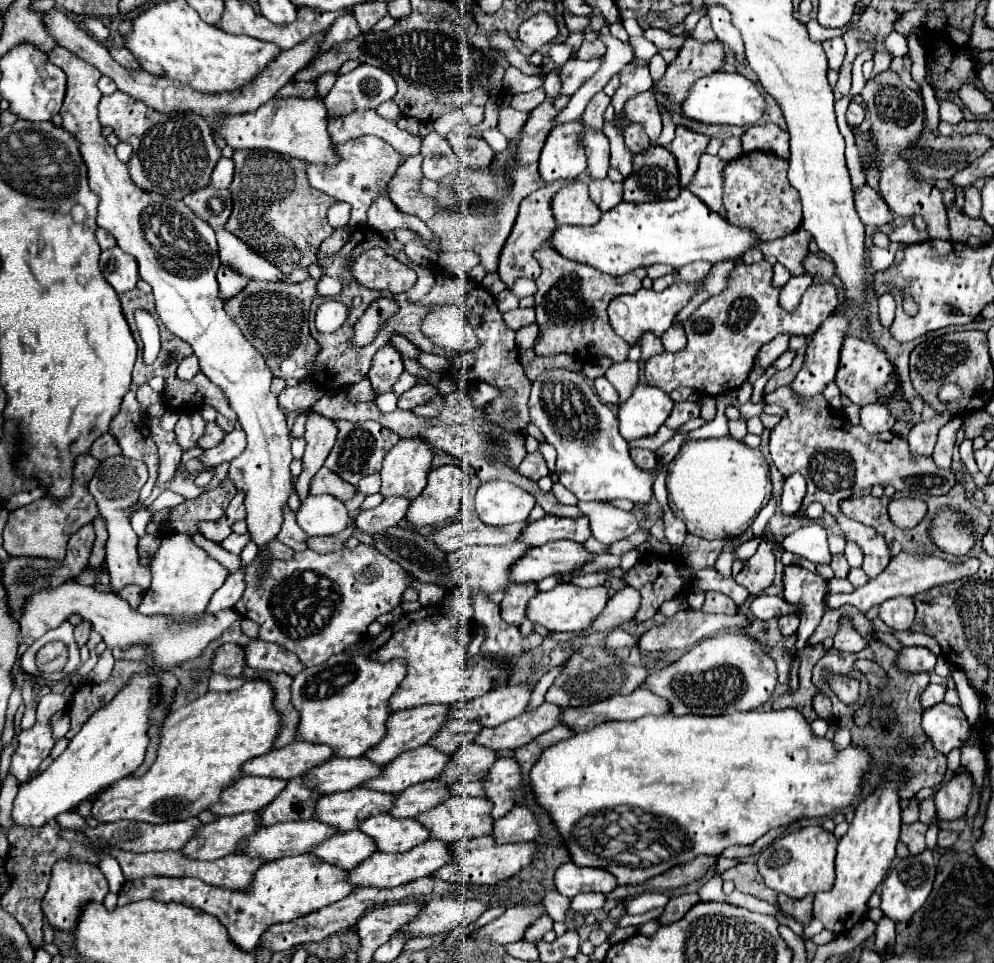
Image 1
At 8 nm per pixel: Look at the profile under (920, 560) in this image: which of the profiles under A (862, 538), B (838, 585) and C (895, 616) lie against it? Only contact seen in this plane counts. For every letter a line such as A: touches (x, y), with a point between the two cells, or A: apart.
A: touches (883, 569)
B: touches (841, 592)
C: touches (895, 597)

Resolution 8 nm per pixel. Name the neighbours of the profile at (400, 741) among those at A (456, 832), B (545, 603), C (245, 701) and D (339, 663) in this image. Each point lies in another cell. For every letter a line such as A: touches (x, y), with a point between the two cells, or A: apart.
A: apart
B: apart
C: apart
D: touches (383, 737)

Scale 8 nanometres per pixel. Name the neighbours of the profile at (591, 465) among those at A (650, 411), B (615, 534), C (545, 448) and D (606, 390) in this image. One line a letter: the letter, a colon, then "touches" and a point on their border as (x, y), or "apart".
A: touches (619, 431)
B: touches (593, 500)
C: touches (555, 453)
D: touches (597, 395)

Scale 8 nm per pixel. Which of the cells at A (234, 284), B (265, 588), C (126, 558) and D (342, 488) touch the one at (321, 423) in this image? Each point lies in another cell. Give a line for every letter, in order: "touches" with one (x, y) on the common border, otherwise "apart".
A: apart
B: apart
C: apart
D: touches (312, 479)

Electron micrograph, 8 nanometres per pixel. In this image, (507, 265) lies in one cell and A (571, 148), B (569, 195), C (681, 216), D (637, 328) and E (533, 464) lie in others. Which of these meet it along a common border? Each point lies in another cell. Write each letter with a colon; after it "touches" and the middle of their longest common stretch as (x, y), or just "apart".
A: touches (557, 180)
B: touches (550, 202)
C: touches (551, 235)
D: apart
E: apart

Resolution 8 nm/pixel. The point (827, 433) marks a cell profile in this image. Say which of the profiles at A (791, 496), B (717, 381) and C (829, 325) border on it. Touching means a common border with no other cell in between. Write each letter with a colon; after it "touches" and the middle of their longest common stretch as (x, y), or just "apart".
A: touches (805, 485)
B: apart
C: touches (799, 400)

